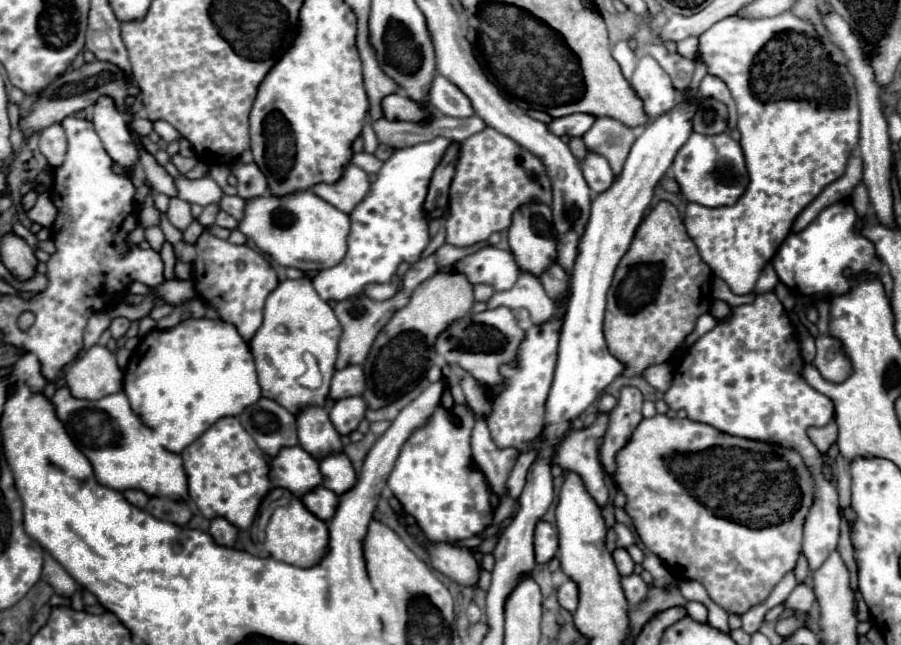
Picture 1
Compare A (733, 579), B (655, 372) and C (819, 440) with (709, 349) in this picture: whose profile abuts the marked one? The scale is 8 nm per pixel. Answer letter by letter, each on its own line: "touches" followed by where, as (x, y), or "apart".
A: touches (776, 444)
B: touches (672, 380)
C: touches (810, 438)

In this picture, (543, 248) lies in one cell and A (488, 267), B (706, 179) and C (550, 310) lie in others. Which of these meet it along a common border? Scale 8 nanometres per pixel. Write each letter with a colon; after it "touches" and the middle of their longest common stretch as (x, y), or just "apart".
A: touches (514, 258)
B: apart
C: touches (530, 274)

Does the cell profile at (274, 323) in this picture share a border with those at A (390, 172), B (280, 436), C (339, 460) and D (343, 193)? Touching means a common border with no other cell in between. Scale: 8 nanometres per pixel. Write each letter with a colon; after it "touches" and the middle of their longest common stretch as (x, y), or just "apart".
A: touches (317, 292)
B: touches (280, 404)
C: apart
D: apart

